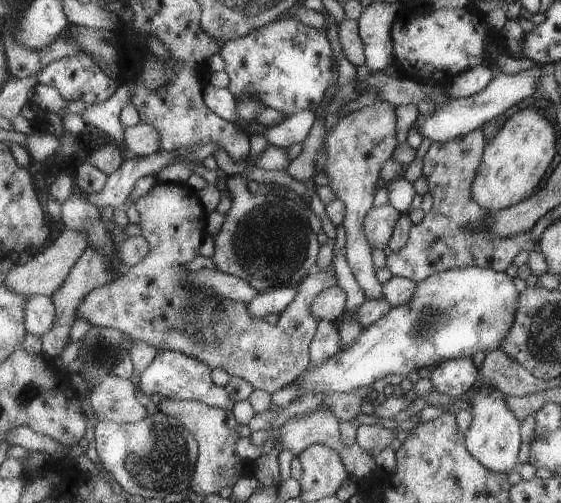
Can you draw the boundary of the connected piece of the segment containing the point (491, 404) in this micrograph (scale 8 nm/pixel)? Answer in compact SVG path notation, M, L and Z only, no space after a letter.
M480 373L471 389L473 393L466 400L469 403L466 411L471 415L470 425L465 432L466 448L485 468L497 474L506 474L514 467L518 447L522 443L518 431L519 422L508 411L505 395L480 378Z

